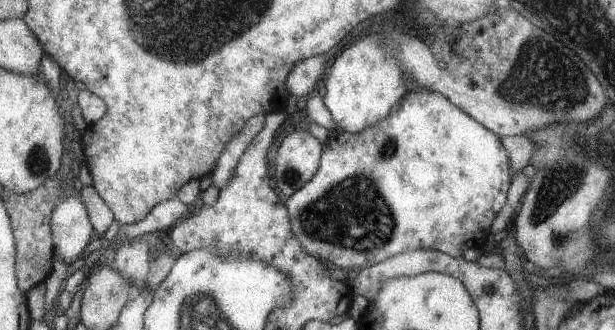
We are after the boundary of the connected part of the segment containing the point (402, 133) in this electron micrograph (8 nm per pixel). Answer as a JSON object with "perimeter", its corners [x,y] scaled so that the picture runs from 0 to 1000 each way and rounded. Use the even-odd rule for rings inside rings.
{"perimeter":[[[668,270],[655,294],[646,336],[631,345],[610,379],[587,391],[580,403],[550,394],[537,400],[522,448],[520,506],[515,509],[507,542],[483,573],[481,582],[476,582],[463,612],[463,621],[467,621],[463,633],[467,633],[470,661],[470,694],[473,694],[476,712],[483,706],[483,730],[496,755],[496,767],[502,767],[506,779],[512,779],[519,791],[528,791],[541,812],[561,821],[577,812],[598,812],[602,803],[629,788],[633,776],[639,779],[655,767],[659,755],[668,755],[668,761],[672,755],[699,755],[724,767],[730,779],[746,779],[763,748],[782,755],[789,736],[795,682],[798,682],[805,645],[815,633],[815,621],[821,609],[821,579],[824,579],[828,548],[831,548],[828,518],[824,518],[824,458],[811,433],[808,412],[807,403],[798,403],[798,394],[789,391],[789,382],[782,379],[780,370],[772,367],[733,315],[730,297],[717,288],[714,273]]]}

